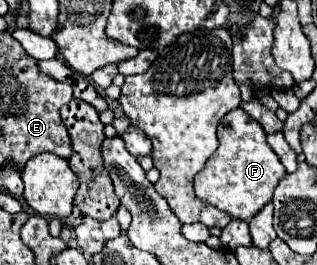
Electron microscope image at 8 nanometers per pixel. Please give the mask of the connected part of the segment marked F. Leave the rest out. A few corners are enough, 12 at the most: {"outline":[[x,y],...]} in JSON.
{"outline":[[241,107],[195,175],[201,201],[249,221],[285,167]]}

